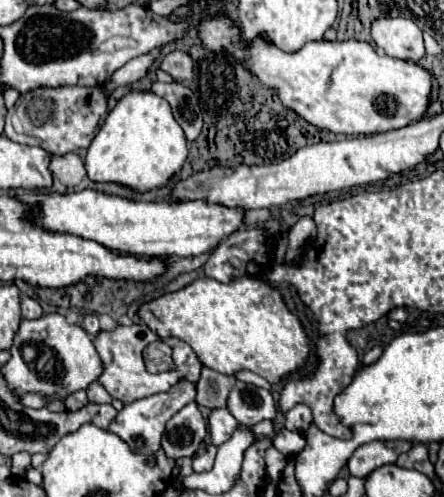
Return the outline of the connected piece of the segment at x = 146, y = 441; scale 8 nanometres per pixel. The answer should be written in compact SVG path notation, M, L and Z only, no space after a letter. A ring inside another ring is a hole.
M180 381L176 387L172 387L166 393L158 393L140 401L134 401L130 405L124 405L124 409L118 413L118 417L112 421L112 433L116 433L122 441L128 443L128 447L134 453L140 453L148 459L150 465L156 465L154 455L160 451L160 439L164 435L164 425L166 421L178 413L186 403L194 401L196 397L196 387L190 381Z

